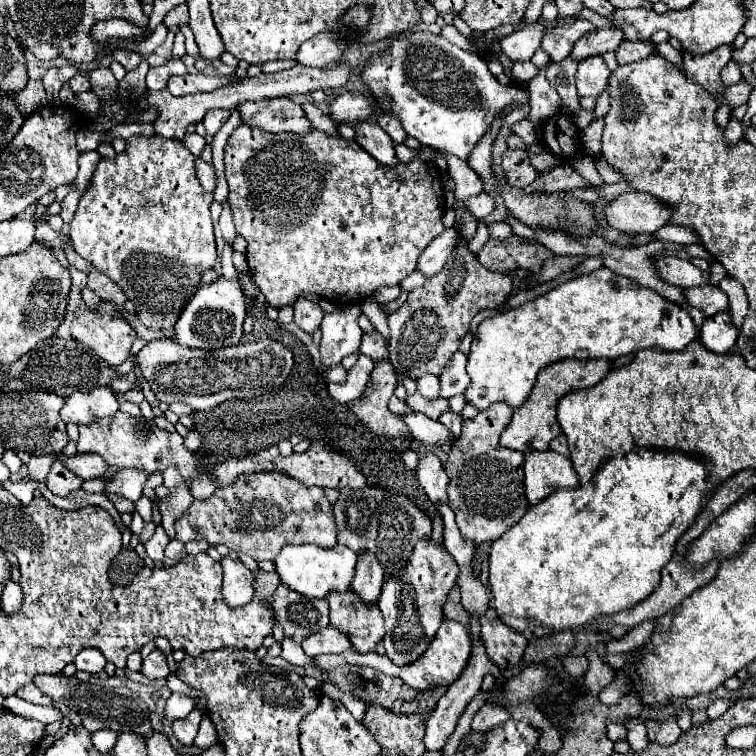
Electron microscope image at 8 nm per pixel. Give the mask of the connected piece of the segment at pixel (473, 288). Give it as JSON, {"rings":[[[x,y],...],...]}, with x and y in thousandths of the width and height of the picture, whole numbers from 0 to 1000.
{"rings":[[[602,272],[599,278],[604,283],[602,302],[607,302],[607,310],[612,312],[607,328],[602,328],[602,333],[594,339],[591,349],[578,365],[567,368],[560,378],[544,384],[536,405],[515,418],[515,476],[525,492],[530,487],[530,495],[544,503],[554,503],[560,495],[581,497],[597,471],[607,463],[612,444],[620,439],[626,418],[634,410],[663,405],[679,384],[679,365],[647,360],[620,333],[618,320],[631,304],[631,288],[610,272]]]}

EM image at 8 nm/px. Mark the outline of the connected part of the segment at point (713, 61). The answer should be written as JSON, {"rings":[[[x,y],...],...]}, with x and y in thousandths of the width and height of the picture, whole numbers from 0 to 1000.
{"rings":[[[959,58],[930,74],[906,69],[903,85],[906,85],[909,106],[930,114],[943,127],[951,127],[951,122],[956,122],[956,116],[959,116],[951,103],[951,95],[967,79],[967,69],[970,69],[970,63],[959,61]]]}

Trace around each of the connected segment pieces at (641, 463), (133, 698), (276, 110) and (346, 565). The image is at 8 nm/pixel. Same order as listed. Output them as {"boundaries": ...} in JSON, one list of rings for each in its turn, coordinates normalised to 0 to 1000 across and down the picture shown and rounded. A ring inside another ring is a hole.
{"boundaries":[[[[856,593],[856,595],[835,598],[829,603],[819,603],[819,606],[806,608],[803,614],[798,614],[792,619],[792,624],[784,630],[784,635],[779,640],[763,643],[763,648],[742,646],[729,659],[716,661],[708,669],[700,669],[697,680],[681,696],[676,696],[668,704],[665,712],[660,712],[649,720],[647,780],[649,780],[649,802],[655,804],[660,820],[681,836],[692,839],[694,833],[700,833],[708,841],[718,844],[718,841],[747,836],[747,833],[763,833],[766,828],[782,825],[792,815],[816,812],[816,810],[821,810],[827,804],[835,804],[835,802],[845,799],[848,794],[853,794],[872,775],[874,754],[890,738],[890,728],[893,728],[893,720],[896,720],[898,709],[914,696],[914,688],[919,688],[919,683],[925,680],[925,672],[927,672],[930,661],[938,659],[938,648],[935,648],[935,638],[933,638],[935,635],[935,619],[938,619],[938,614],[927,606],[917,606],[917,603],[909,603],[903,598],[866,598],[866,595]],[[700,823],[710,825],[710,828],[721,828],[721,831],[697,831]]],[[[81,892],[73,894],[49,894],[46,905],[54,915],[60,915],[70,929],[83,929],[94,942],[104,944],[110,950],[110,960],[120,968],[126,966],[149,966],[155,971],[160,968],[176,968],[176,971],[187,971],[189,976],[200,974],[202,963],[197,955],[197,947],[202,942],[202,918],[208,915],[202,907],[187,907],[179,902],[165,902],[163,907],[149,910],[134,910],[126,905],[112,905],[107,899],[102,899],[99,894],[89,897]]],[[[377,127],[340,132],[340,135],[321,135],[313,143],[324,164],[348,169],[353,175],[406,177],[414,172],[401,140]]],[[[380,720],[364,741],[372,770],[380,772],[385,780],[409,791],[430,791],[438,783],[459,783],[470,762],[470,746],[472,746],[470,730],[464,730],[459,722],[451,720],[443,720],[440,725],[425,725],[417,720],[396,720],[396,722]]]]}

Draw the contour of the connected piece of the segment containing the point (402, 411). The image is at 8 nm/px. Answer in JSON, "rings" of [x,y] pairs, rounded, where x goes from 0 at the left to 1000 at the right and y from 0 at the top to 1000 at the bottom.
{"rings":[[[517,524],[517,529],[515,529],[515,542],[517,542],[522,550],[538,550],[538,548],[546,548],[546,542],[538,537],[538,532],[528,529],[525,524]]]}

